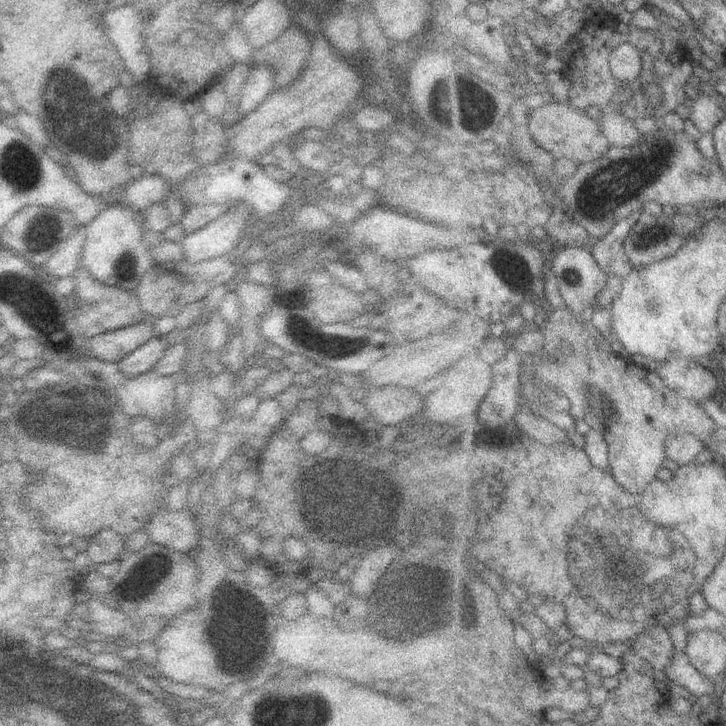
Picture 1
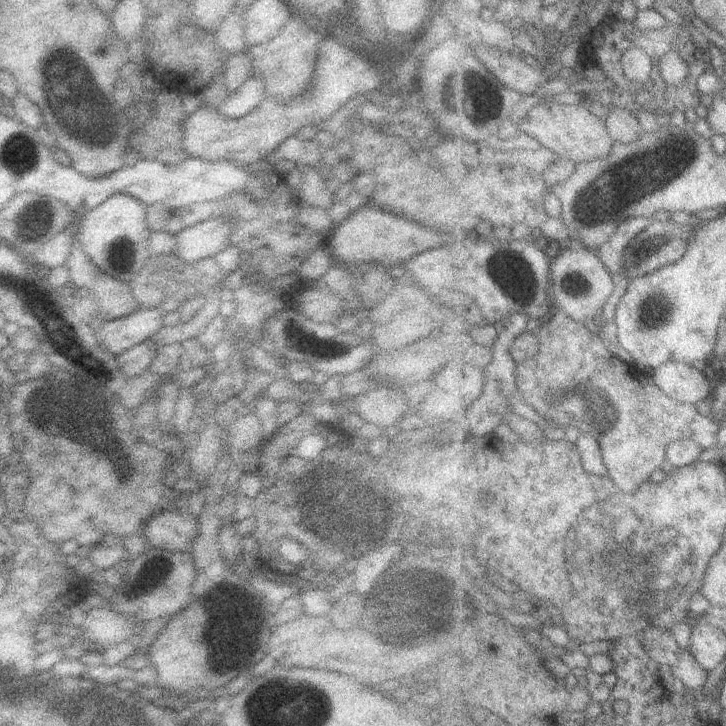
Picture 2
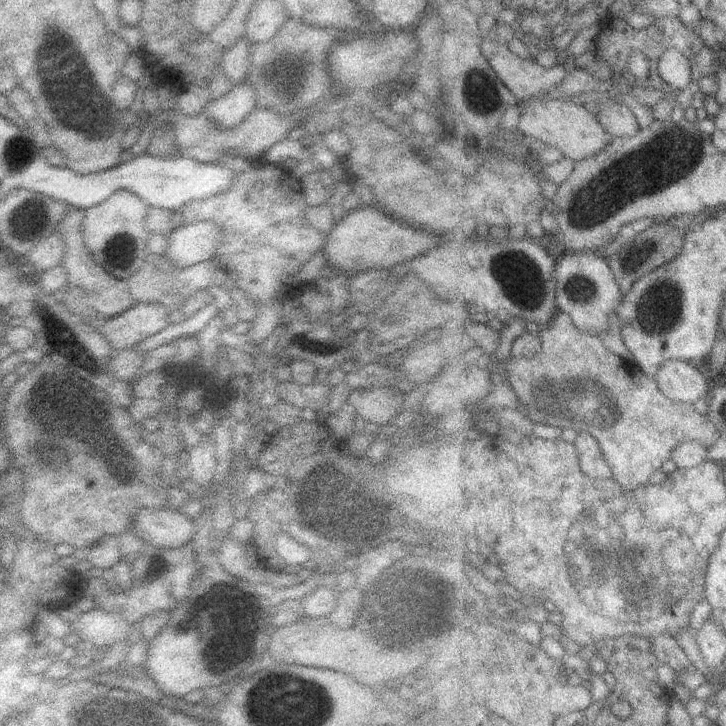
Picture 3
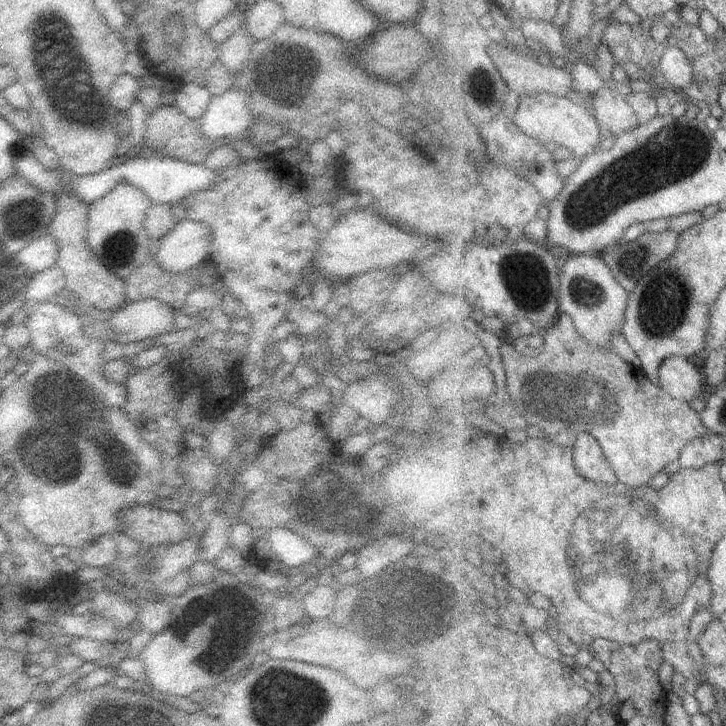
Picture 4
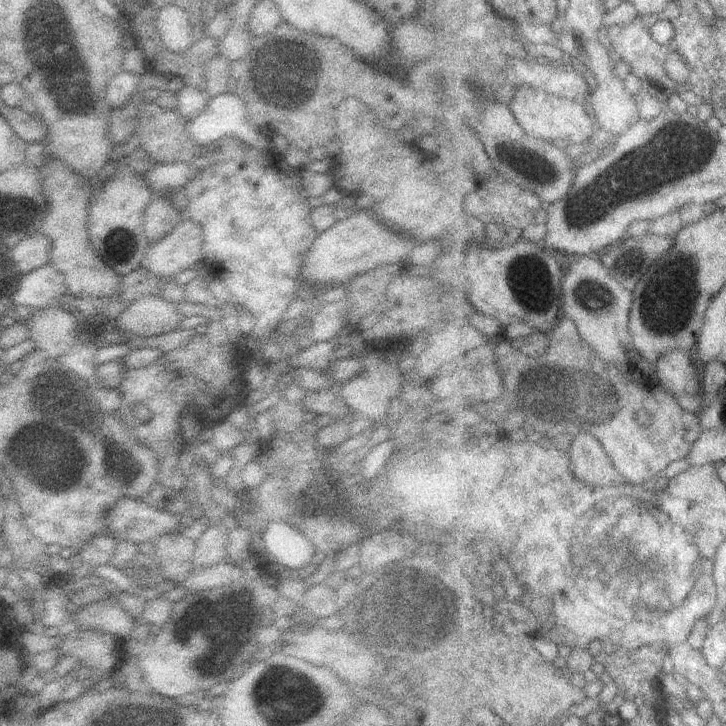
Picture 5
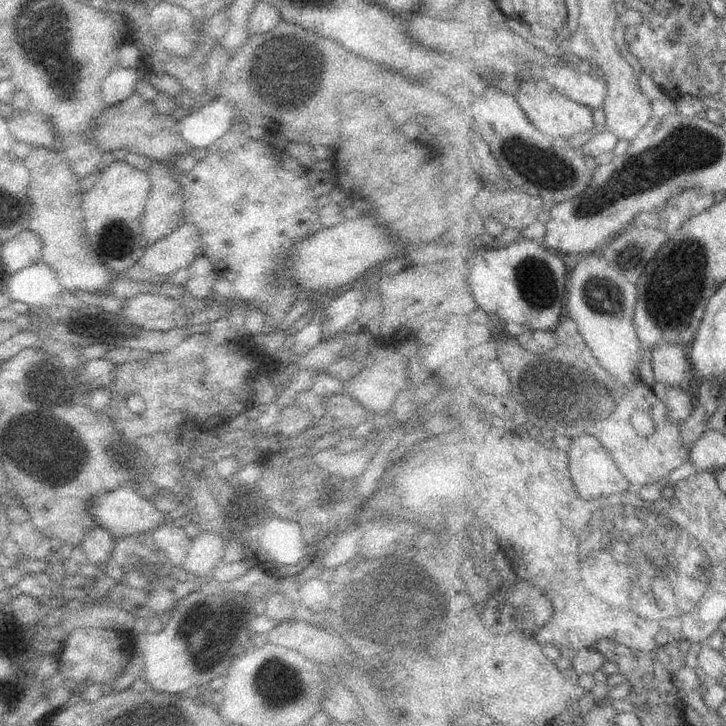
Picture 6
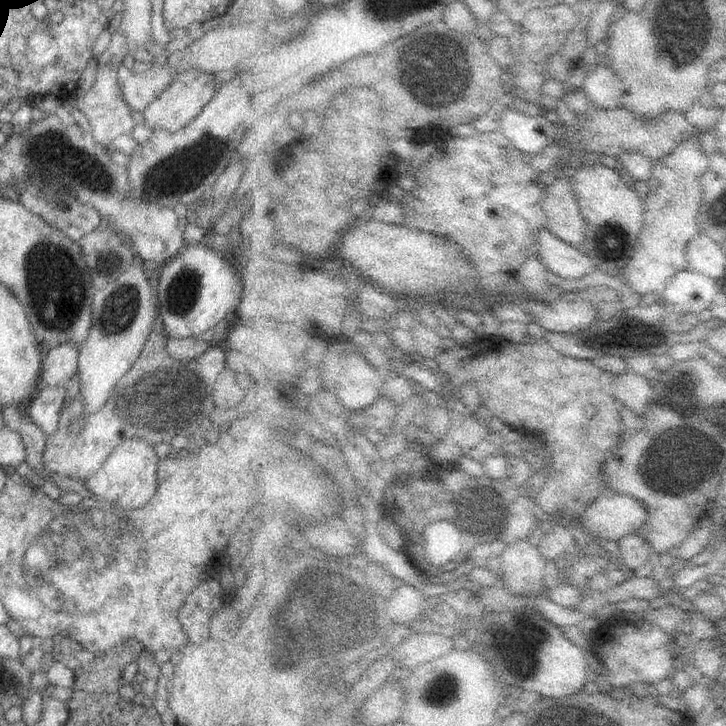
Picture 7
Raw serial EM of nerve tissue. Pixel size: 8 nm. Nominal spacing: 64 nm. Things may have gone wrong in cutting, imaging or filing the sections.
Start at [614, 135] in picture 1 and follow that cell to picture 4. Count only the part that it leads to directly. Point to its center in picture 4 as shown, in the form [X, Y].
[613, 112]

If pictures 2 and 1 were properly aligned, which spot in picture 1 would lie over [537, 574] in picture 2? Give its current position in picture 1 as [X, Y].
[537, 572]

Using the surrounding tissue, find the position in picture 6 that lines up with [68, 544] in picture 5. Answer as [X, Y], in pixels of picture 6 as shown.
[71, 538]

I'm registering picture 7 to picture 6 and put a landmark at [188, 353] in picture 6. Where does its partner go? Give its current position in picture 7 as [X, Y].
[542, 356]

